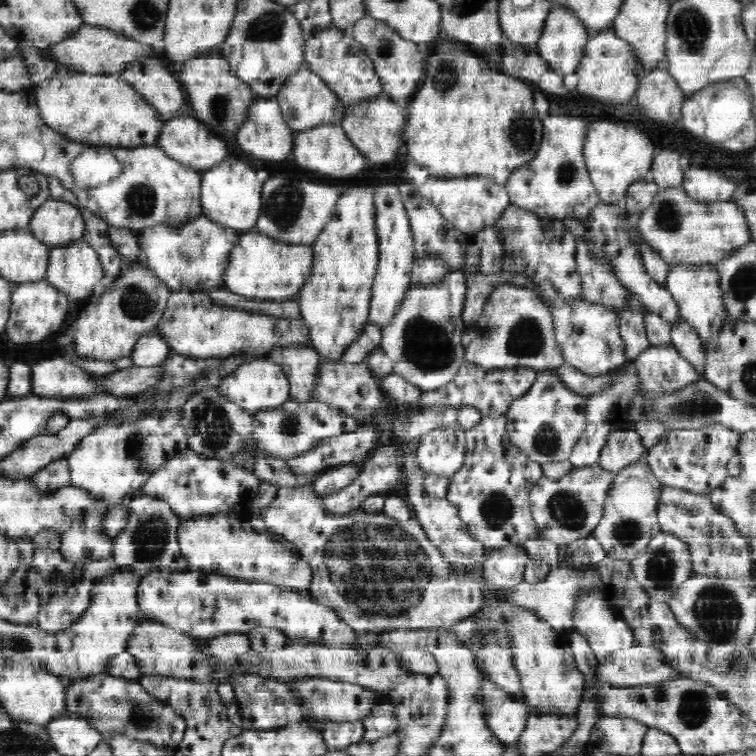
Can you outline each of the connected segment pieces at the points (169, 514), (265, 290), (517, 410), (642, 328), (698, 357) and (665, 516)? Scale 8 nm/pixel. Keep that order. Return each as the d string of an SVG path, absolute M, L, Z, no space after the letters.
M139 493L127 504L126 528L112 539L114 543L113 558L118 567L132 567L134 577L146 576L156 568L168 568L175 571L189 570L189 562L182 556L177 541L177 530L182 518L170 508L165 500L149 494Z
M253 227L243 232L230 251L222 287L234 294L259 301L286 301L296 298L305 282L313 275L314 255L310 245L286 244L266 236Z
M556 369L539 371L536 380L531 384L526 394L510 403L509 409L505 412L506 435L512 444L528 455L533 464L550 464L550 462L568 460L587 426L583 406L584 397L566 388Z
M624 308L617 313L622 341L624 341L624 356L628 361L634 361L649 347L646 336L646 323L642 311L632 311Z
M682 318L671 324L671 342L675 349L694 365L698 374L705 371L705 348L701 336Z
M663 486L658 502L657 519L662 532L673 534L690 548L692 572L704 576L729 577L734 580L746 580L754 576L754 562L750 555L750 538L742 538L742 534L730 524L730 518L722 512L716 512L710 498L704 494L692 494L681 488Z

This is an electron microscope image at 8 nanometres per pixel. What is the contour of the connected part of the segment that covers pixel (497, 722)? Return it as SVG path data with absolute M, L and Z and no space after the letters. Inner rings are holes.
M478 668L478 671L482 673L484 681L480 695L490 732L505 745L518 744L531 712L530 708L524 701L518 700L489 680L489 676L483 673L483 668Z

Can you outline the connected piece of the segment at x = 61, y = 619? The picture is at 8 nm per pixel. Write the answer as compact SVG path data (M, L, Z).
M79 579L70 588L66 588L62 596L54 595L46 604L42 602L37 617L37 628L53 634L70 628L82 617L92 602L95 582L96 579Z

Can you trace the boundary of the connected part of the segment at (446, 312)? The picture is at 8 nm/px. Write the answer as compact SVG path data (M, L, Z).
M458 269L433 287L412 285L392 322L381 328L378 348L394 362L393 372L423 391L438 390L454 380L465 361L465 348L460 341L466 329L461 317L466 298L465 278L464 269Z

